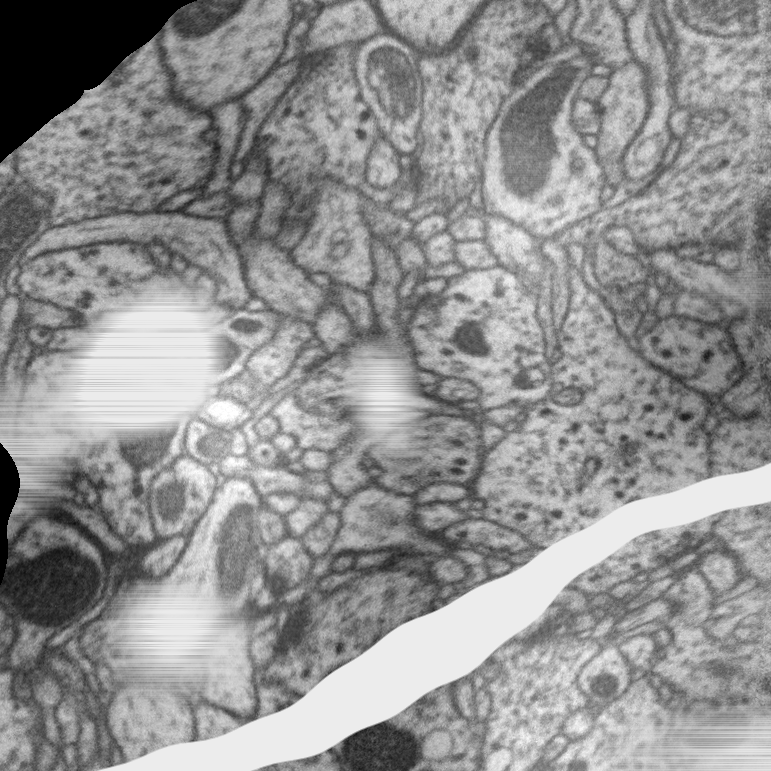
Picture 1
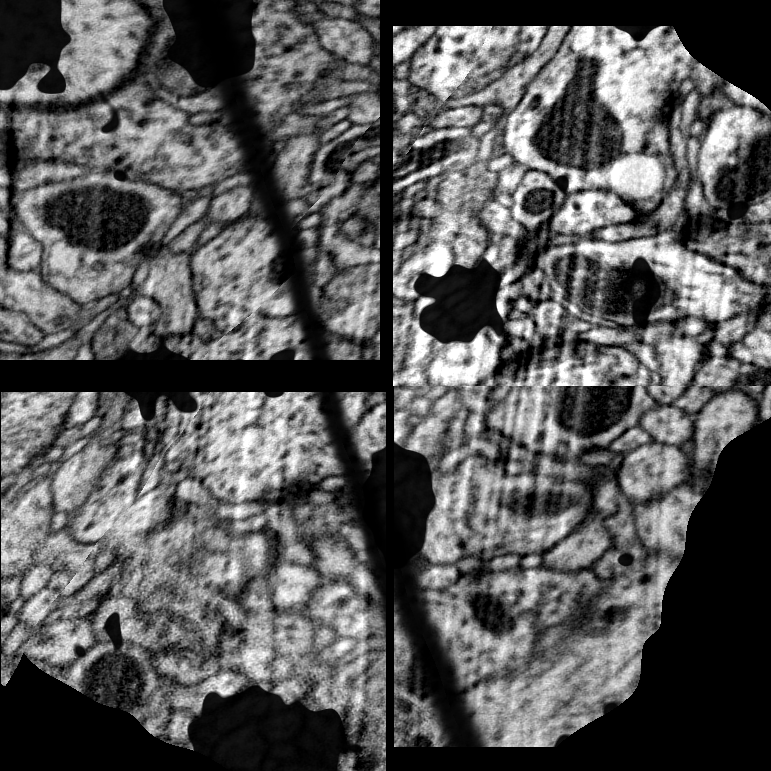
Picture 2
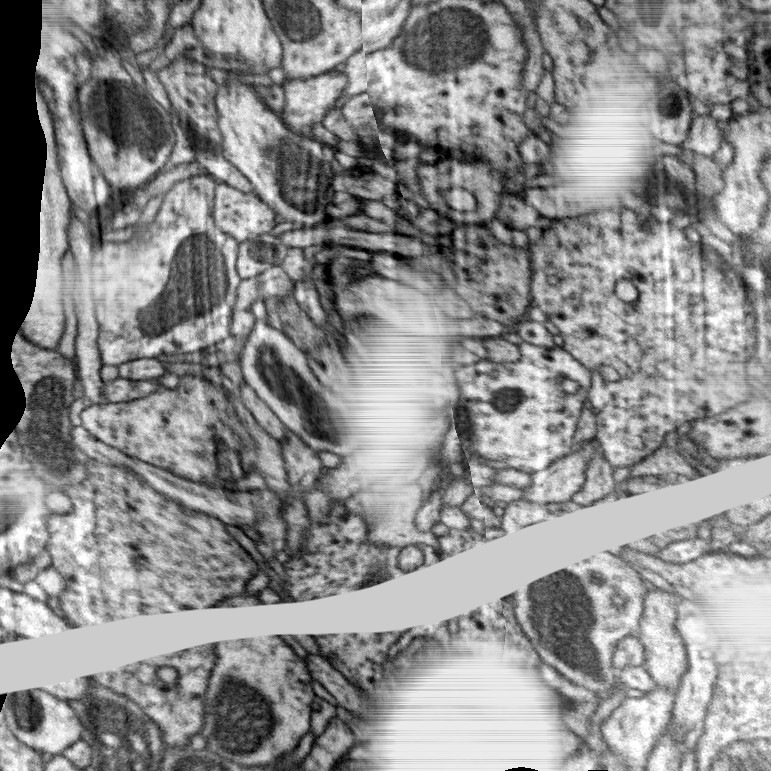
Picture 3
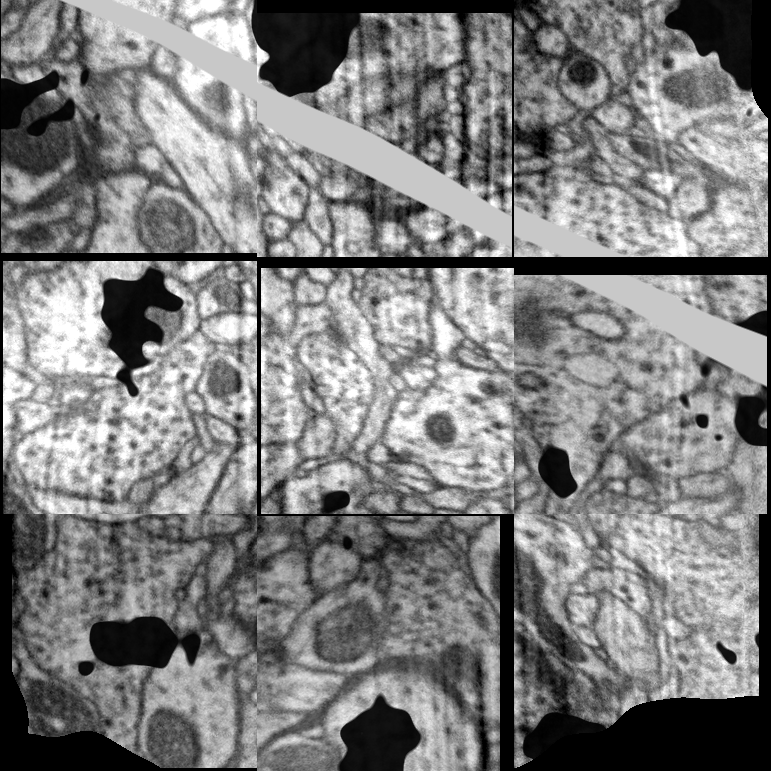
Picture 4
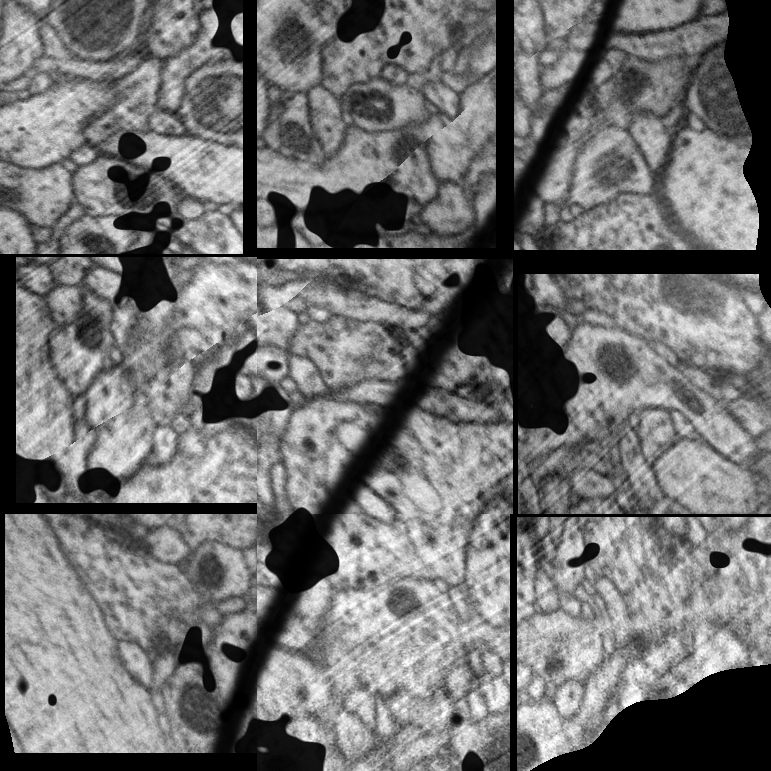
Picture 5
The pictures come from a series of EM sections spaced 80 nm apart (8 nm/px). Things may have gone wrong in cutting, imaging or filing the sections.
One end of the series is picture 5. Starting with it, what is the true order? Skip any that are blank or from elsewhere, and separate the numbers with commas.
5, 4, 1, 3, 2

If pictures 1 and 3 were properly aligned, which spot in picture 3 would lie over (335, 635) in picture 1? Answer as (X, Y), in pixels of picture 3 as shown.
(424, 94)

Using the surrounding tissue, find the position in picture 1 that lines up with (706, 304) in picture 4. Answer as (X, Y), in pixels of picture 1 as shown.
(703, 439)

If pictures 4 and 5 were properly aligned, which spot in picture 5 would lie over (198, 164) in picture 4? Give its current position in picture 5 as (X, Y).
(179, 155)

